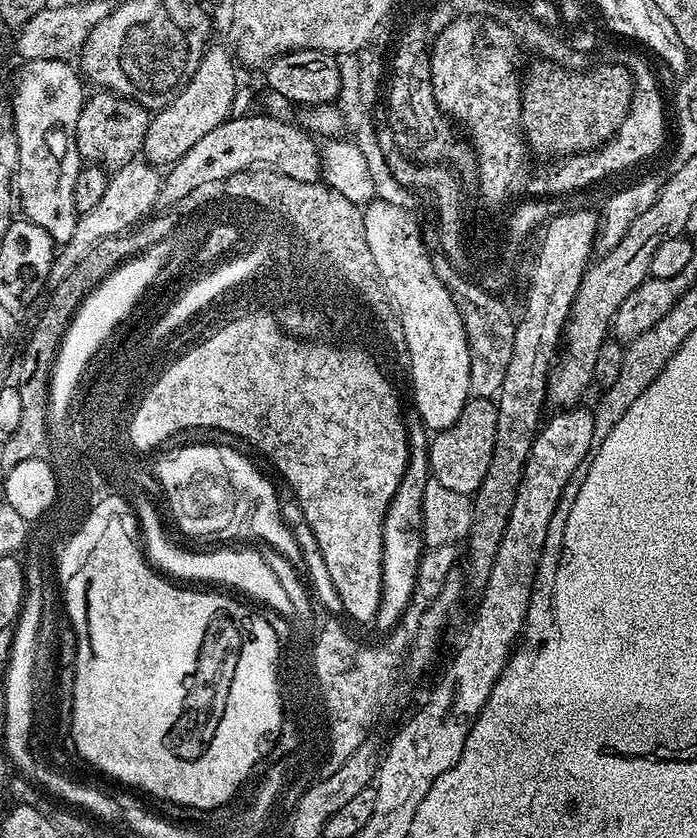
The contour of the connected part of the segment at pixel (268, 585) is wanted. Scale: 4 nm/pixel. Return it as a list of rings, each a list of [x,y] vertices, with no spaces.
[[[152,502],[140,504],[140,513],[137,519],[141,522],[141,535],[145,539],[148,550],[149,561],[169,577],[182,582],[204,582],[213,580],[216,584],[229,584],[232,588],[237,588],[240,592],[245,592],[245,597],[253,596],[256,600],[261,600],[264,604],[269,604],[276,612],[288,616],[294,607],[294,601],[287,596],[286,590],[282,588],[282,583],[278,582],[273,570],[264,561],[263,555],[256,552],[215,552],[209,550],[206,553],[194,553],[193,556],[180,554],[176,550],[166,550],[166,540],[158,536],[158,530],[154,530],[154,518],[150,518],[150,505]]]

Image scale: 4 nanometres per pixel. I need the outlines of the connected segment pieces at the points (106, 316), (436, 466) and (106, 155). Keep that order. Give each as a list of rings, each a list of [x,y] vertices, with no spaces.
[[[156,243],[143,256],[137,256],[133,260],[128,260],[122,267],[116,268],[88,298],[83,300],[82,306],[63,336],[59,354],[56,356],[51,376],[51,405],[63,406],[66,403],[67,397],[71,395],[71,385],[76,384],[76,378],[80,375],[81,365],[88,360],[88,352],[92,352],[92,348],[100,344],[100,336],[104,336],[104,332],[108,332],[108,328],[112,328],[112,324],[120,320],[120,312],[132,312],[132,300],[136,300],[136,292],[140,292],[140,288],[144,288],[148,280],[156,280],[160,276],[158,268],[160,243]]]
[[[468,399],[458,422],[446,430],[435,433],[428,446],[428,470],[431,479],[442,482],[450,490],[471,497],[490,470],[490,458],[494,454],[494,434],[498,431],[498,409],[495,399]]]
[[[96,90],[84,101],[78,120],[77,144],[87,159],[99,162],[105,169],[117,170],[141,155],[150,123],[149,109],[117,92]]]

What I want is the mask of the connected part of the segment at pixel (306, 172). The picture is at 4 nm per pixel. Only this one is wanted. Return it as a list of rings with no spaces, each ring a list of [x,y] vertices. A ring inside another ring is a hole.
[[[239,116],[231,118],[214,126],[210,134],[202,134],[182,158],[171,165],[163,177],[160,187],[159,203],[180,204],[187,201],[198,186],[206,182],[226,180],[231,175],[255,169],[257,166],[267,165],[277,171],[293,176],[300,182],[317,183],[322,176],[322,152],[316,144],[296,124],[287,124],[287,119],[279,116]]]

